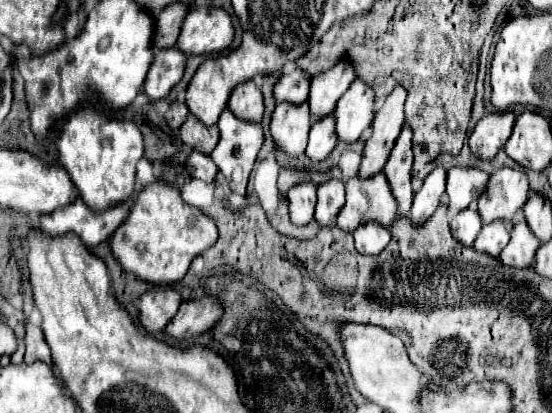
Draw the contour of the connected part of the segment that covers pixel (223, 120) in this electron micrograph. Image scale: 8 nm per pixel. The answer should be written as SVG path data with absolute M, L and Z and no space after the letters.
M226 109L220 115L218 129L220 129L220 141L210 157L216 163L216 167L222 171L222 175L230 181L230 189L238 195L246 195L246 185L248 185L252 165L256 161L256 155L258 155L262 143L264 143L264 129L260 123L238 119L230 109Z

